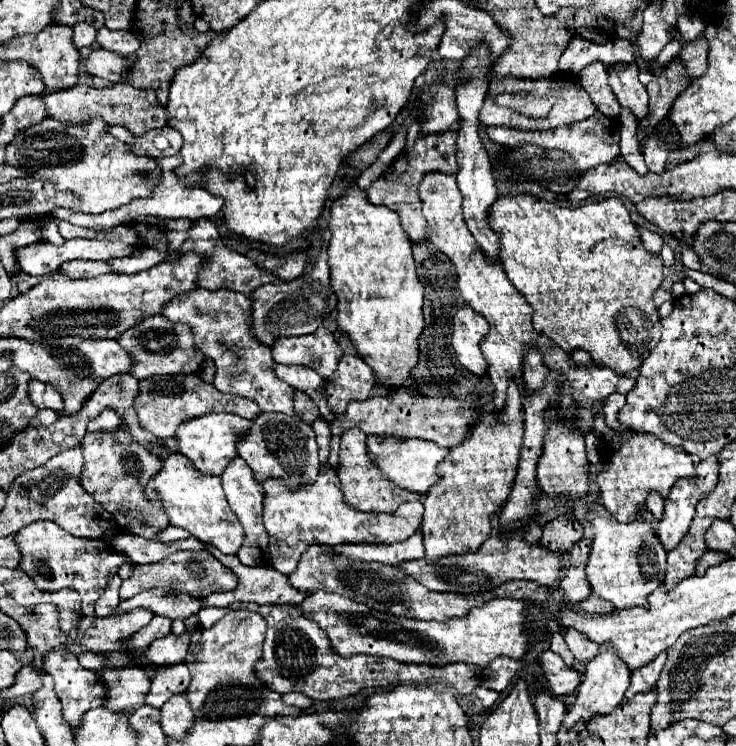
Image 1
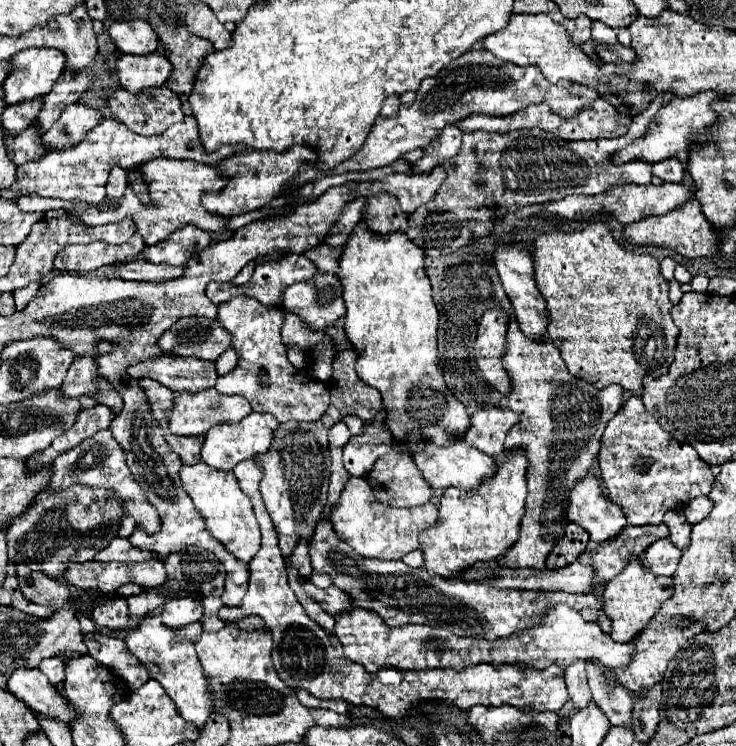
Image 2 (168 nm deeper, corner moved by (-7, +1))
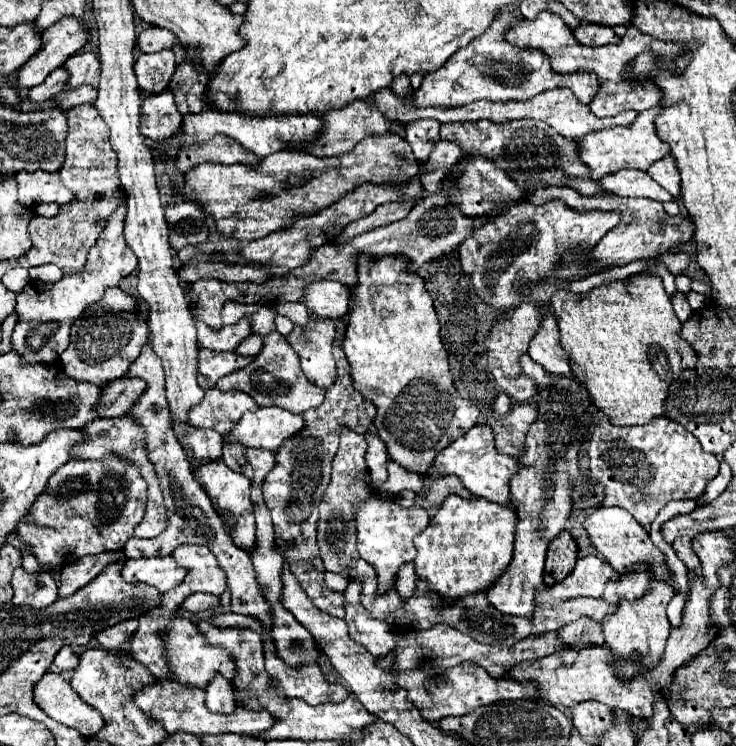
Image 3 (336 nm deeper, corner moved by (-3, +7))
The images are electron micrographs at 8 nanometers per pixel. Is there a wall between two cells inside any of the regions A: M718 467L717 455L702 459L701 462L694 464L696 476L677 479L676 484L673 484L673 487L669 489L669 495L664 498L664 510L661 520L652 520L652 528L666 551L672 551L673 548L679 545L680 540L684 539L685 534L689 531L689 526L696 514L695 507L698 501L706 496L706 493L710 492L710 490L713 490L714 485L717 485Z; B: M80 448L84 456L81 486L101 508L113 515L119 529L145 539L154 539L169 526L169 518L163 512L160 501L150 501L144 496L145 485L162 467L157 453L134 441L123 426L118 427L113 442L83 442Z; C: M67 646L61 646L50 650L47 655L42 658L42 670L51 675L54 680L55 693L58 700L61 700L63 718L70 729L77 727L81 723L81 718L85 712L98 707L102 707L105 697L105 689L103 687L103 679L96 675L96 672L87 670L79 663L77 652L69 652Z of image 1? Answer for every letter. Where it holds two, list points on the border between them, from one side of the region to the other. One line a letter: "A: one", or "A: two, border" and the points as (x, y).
A: one
B: one
C: one

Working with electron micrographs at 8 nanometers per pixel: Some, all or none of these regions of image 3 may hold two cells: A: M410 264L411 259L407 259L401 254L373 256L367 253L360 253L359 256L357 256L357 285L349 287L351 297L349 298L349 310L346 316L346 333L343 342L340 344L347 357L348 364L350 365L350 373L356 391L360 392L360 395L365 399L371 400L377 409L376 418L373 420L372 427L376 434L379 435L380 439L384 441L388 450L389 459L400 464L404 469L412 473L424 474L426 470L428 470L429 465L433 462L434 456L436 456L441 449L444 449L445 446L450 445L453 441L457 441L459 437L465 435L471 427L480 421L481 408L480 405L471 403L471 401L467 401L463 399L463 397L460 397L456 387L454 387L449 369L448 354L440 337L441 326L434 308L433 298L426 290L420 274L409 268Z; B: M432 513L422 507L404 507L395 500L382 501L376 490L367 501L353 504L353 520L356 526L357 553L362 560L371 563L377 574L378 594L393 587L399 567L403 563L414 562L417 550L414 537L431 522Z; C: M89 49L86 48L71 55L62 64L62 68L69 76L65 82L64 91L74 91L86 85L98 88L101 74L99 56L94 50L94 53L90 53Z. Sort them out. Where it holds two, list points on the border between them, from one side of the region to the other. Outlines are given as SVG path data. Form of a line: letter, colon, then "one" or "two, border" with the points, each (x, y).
A: one
B: one
C: one

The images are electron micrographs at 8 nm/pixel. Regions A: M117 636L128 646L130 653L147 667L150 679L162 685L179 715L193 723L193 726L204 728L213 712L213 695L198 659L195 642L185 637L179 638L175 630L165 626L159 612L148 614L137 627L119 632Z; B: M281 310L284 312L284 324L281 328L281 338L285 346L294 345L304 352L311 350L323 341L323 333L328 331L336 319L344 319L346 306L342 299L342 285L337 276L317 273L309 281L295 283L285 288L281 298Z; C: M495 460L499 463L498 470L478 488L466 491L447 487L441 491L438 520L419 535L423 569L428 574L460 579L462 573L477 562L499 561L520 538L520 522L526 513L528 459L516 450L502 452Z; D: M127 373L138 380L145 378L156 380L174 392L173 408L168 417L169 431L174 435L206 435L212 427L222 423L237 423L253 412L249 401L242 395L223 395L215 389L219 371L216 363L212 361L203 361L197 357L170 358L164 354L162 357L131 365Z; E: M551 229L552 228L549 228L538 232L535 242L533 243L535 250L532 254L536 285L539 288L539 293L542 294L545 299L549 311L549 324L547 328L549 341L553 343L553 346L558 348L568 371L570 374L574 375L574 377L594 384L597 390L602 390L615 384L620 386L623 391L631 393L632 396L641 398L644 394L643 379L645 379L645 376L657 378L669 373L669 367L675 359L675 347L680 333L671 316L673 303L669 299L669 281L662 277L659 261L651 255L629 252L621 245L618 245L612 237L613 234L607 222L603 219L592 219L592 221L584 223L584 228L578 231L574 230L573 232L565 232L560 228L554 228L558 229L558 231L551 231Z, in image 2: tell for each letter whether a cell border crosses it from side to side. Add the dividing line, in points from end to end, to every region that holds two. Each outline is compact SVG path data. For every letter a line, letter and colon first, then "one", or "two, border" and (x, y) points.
A: one
B: two, border (284, 312), (290, 311), (297, 314), (310, 329), (319, 330), (322, 333)
C: one
D: two, border (214, 387), (211, 386), (195, 392), (174, 392)
E: one

